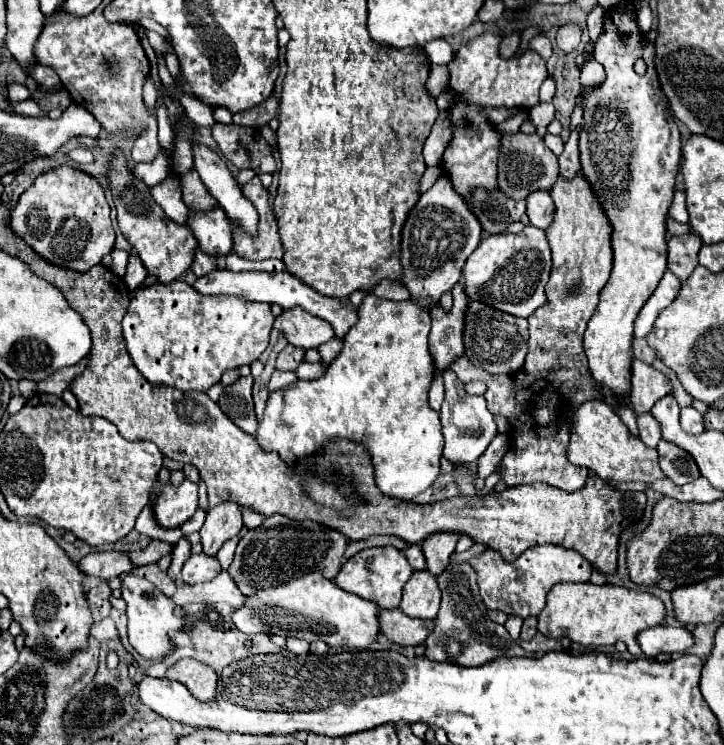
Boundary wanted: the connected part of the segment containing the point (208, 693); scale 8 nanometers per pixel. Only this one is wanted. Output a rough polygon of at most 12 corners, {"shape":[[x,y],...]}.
{"shape":[[180,659],[166,677],[204,703],[216,699],[218,677],[196,659]]}

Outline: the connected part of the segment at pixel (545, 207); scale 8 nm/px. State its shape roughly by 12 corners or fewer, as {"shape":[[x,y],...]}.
{"shape":[[548,191],[528,195],[530,225],[550,227],[556,207]]}

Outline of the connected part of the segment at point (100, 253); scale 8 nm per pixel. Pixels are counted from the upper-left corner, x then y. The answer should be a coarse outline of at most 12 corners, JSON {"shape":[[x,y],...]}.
{"shape":[[40,173],[12,231],[52,265],[88,271],[114,247],[96,177]]}

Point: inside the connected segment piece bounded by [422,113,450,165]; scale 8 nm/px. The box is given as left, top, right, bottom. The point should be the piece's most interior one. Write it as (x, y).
(438, 139)

